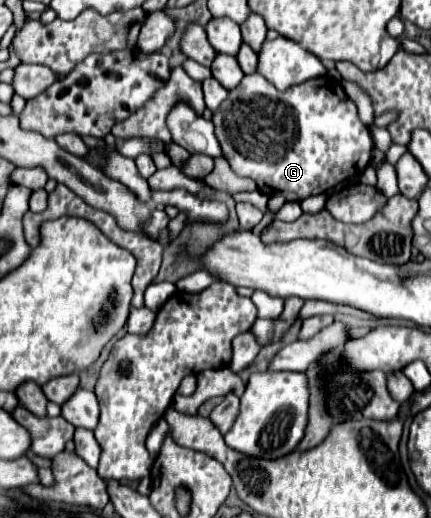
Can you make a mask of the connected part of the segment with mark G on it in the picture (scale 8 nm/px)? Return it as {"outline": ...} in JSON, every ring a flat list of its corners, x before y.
{"outline":[[259,73,245,75,239,87,229,91,229,97,213,115,215,137,223,157,239,177,249,177,267,197,283,195,287,201,303,201,309,195,321,195,345,179,359,177,371,161,373,139,369,129,357,117,355,103,345,95,341,85,325,75,307,79,287,91,277,91]]}

